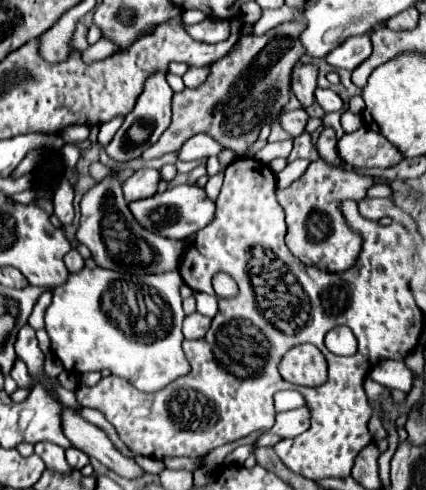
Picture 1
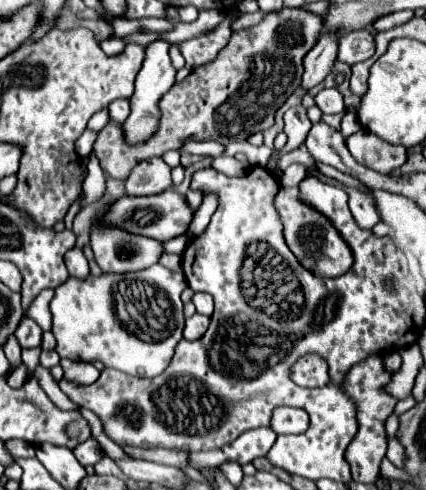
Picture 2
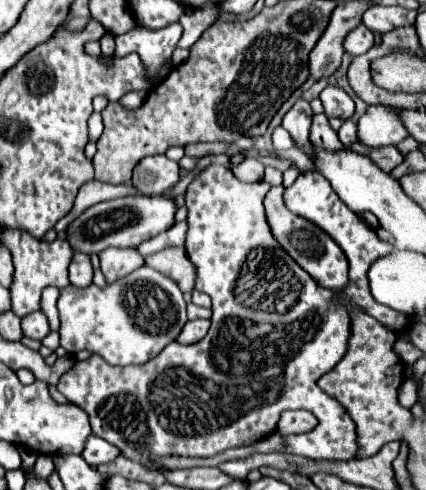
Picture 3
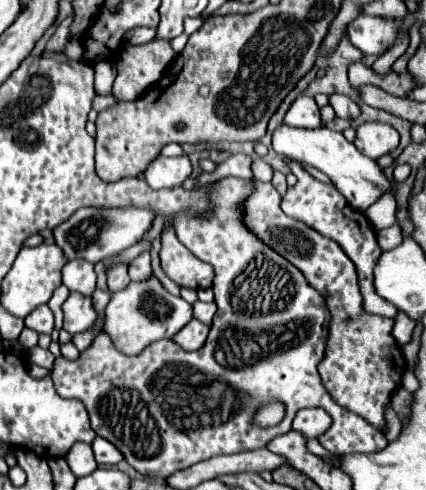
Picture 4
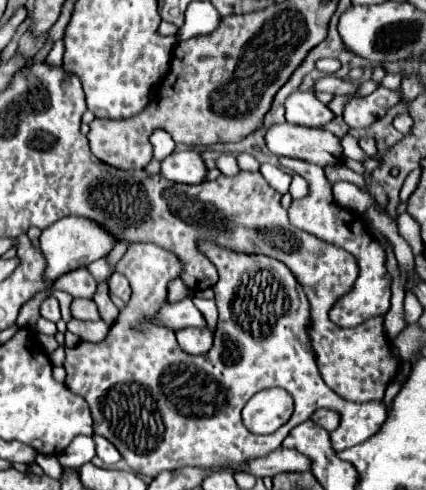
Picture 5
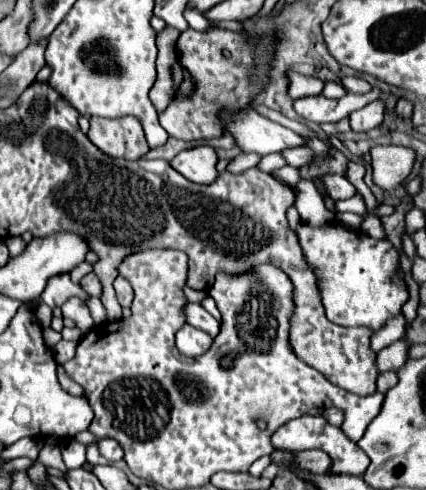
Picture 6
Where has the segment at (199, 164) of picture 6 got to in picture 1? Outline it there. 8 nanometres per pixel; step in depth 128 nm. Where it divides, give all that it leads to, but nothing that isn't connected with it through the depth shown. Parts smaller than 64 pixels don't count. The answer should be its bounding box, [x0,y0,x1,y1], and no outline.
[124,168,160,202]

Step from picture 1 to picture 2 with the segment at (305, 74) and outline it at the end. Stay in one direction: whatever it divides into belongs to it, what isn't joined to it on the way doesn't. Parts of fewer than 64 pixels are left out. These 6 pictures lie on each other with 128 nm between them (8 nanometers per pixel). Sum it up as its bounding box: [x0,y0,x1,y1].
[302,32,338,92]

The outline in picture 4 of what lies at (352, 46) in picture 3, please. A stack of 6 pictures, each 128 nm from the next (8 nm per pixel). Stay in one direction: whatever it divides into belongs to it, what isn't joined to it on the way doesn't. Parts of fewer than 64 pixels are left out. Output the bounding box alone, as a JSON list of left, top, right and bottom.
[348,14,400,56]

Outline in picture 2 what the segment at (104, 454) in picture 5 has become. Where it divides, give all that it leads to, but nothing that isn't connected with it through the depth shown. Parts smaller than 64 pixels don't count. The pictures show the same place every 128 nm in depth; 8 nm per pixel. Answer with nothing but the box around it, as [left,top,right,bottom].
[72,438,102,466]

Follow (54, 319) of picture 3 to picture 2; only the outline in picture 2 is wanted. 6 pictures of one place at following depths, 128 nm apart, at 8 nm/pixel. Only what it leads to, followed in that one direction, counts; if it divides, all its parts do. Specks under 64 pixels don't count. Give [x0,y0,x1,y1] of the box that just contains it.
[28,290,54,331]

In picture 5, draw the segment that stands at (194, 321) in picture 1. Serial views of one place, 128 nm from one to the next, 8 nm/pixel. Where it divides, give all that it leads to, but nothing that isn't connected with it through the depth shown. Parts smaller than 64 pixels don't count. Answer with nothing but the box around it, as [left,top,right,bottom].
[176,328,212,354]

